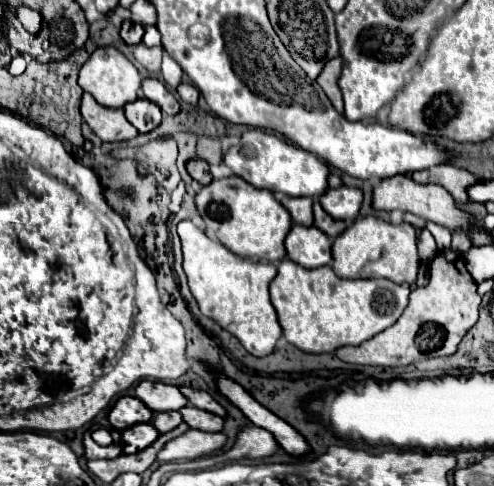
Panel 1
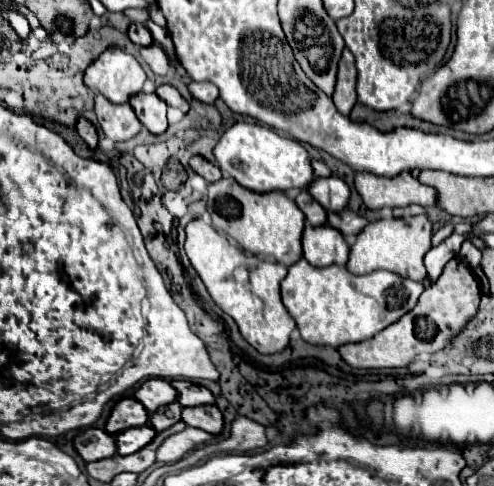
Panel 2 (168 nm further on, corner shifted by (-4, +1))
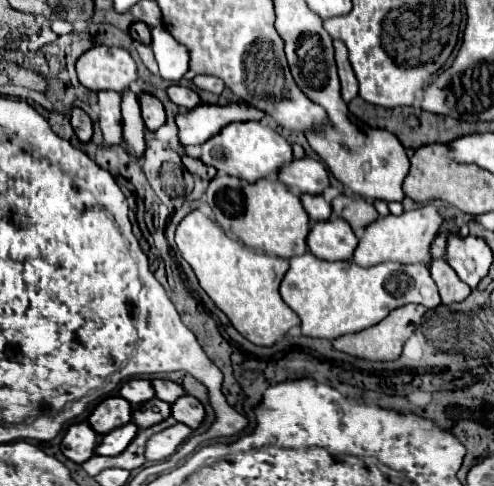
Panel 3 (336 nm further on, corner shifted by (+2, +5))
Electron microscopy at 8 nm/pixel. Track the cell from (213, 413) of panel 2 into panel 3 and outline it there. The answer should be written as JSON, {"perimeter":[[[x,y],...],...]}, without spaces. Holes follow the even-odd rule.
{"perimeter":[[[191,395],[179,397],[179,399],[171,405],[171,411],[173,411],[173,417],[175,417],[179,423],[189,425],[191,429],[197,429],[197,427],[205,421],[205,407],[201,405],[199,399],[195,399],[195,397],[191,397]]]}

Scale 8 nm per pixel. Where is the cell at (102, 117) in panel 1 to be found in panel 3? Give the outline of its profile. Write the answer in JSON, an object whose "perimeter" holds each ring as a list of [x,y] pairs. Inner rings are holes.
{"perimeter":[[[99,91],[99,125],[105,143],[119,145],[123,141],[121,125],[121,95],[115,91]]]}

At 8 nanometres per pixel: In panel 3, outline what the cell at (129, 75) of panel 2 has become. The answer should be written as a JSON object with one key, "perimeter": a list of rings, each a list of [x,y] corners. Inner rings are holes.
{"perimeter":[[[93,47],[77,59],[81,85],[91,91],[125,93],[137,79],[137,65],[129,51],[121,47]]]}

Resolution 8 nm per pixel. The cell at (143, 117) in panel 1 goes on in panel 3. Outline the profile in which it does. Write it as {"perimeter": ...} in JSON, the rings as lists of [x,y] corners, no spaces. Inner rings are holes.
{"perimeter":[[[137,93],[137,99],[141,103],[141,115],[143,115],[147,129],[157,131],[165,123],[165,109],[161,101],[149,93]]]}

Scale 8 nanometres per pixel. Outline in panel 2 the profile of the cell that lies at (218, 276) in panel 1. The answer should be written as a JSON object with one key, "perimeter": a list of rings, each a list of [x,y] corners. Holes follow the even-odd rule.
{"perimeter":[[[193,219],[187,225],[185,233],[187,233],[185,251],[191,265],[203,279],[213,301],[227,315],[235,319],[245,341],[265,355],[283,351],[289,343],[291,331],[297,327],[293,317],[281,303],[281,293],[279,293],[279,283],[287,275],[287,267],[279,263],[259,261],[255,255],[245,253],[243,249],[231,245],[231,241],[225,235],[217,233],[203,219]]]}

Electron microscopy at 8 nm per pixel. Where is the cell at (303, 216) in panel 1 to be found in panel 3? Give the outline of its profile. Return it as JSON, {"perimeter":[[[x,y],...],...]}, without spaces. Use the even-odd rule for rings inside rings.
{"perimeter":[[[299,195],[303,209],[307,211],[309,219],[315,221],[325,221],[331,217],[331,205],[323,197],[309,197],[309,195]]]}

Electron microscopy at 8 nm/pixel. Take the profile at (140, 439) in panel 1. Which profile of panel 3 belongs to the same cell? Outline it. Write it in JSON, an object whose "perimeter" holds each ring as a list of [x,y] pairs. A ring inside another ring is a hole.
{"perimeter":[[[127,423],[119,429],[113,429],[111,433],[101,437],[95,453],[97,455],[119,455],[133,441],[137,431],[139,431],[139,427],[135,423]]]}

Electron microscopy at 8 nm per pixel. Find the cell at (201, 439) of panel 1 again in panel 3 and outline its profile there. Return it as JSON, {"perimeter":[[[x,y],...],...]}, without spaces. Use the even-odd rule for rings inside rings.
{"perimeter":[[[177,423],[157,435],[153,435],[149,441],[147,441],[147,449],[145,449],[145,457],[151,461],[151,463],[157,463],[157,461],[163,461],[167,459],[193,431],[183,425],[183,423]]]}

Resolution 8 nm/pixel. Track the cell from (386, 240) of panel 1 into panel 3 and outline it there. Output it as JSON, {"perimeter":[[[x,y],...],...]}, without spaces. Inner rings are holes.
{"perimeter":[[[423,205],[415,211],[405,211],[403,215],[387,215],[387,217],[377,217],[373,225],[369,225],[359,239],[359,245],[353,253],[353,261],[359,267],[373,267],[385,261],[397,261],[403,265],[413,265],[413,263],[429,263],[429,245],[433,237],[439,233],[443,219],[437,213],[433,205]]]}

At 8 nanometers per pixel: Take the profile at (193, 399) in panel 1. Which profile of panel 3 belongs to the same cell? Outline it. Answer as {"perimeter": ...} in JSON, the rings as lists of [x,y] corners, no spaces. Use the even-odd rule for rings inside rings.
{"perimeter":[[[153,379],[151,381],[153,389],[155,389],[155,395],[157,399],[161,401],[167,401],[167,403],[175,403],[179,397],[185,395],[185,389],[175,383],[175,381],[167,381],[167,379]]]}

